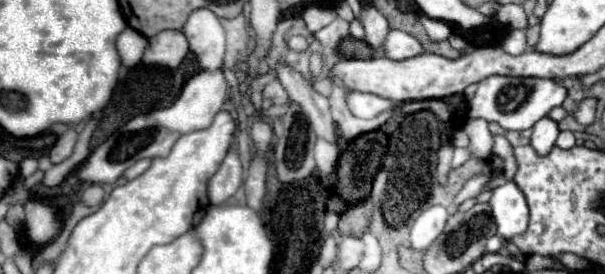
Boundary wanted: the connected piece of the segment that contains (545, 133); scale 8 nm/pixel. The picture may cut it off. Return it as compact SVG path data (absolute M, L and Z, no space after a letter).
M543 117L543 119L539 119L539 121L533 125L531 147L533 147L539 155L547 155L547 153L555 147L557 135L559 135L557 123L555 123L553 119L549 119L549 117Z

